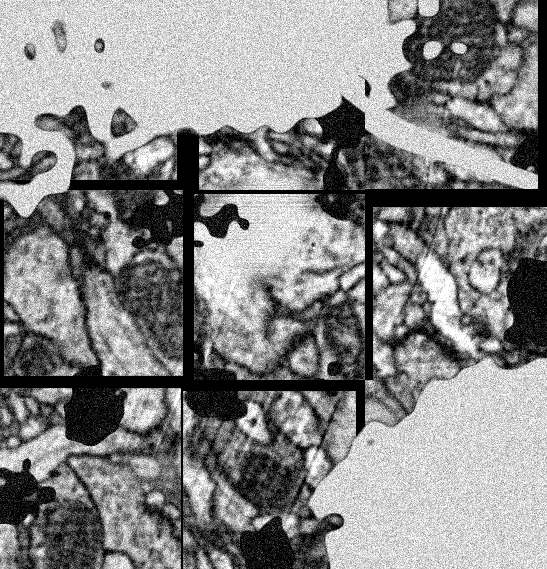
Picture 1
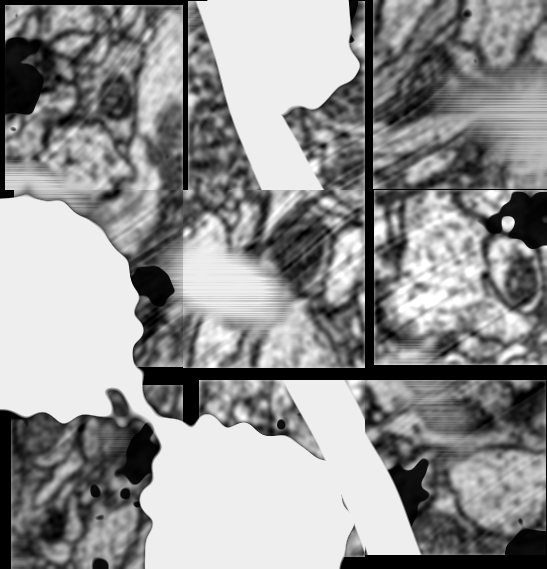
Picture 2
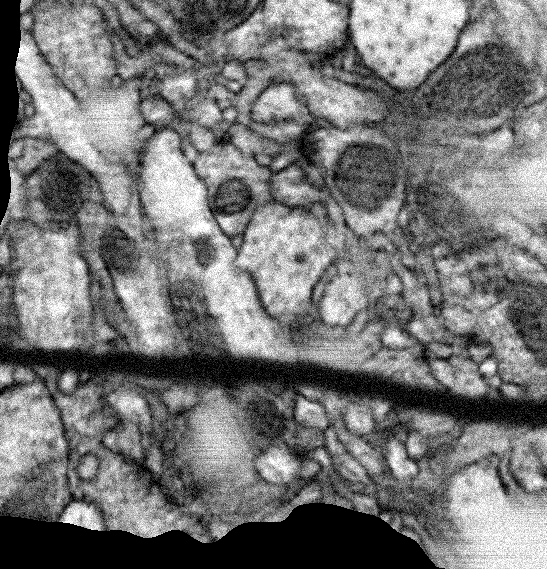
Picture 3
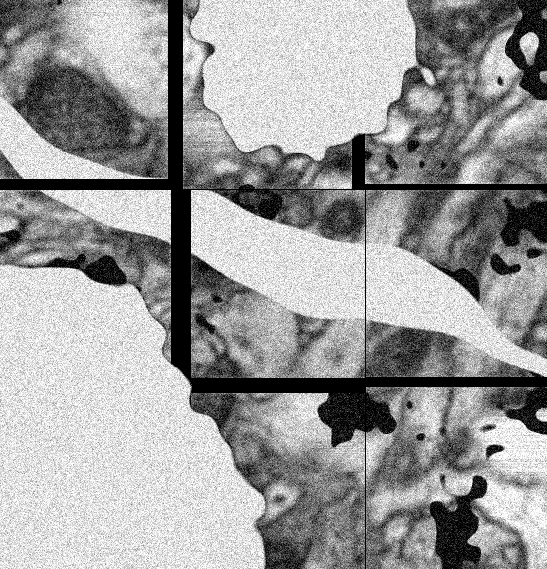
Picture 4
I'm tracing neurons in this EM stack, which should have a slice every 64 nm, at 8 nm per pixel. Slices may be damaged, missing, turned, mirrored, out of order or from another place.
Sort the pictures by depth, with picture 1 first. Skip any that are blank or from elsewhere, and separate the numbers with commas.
1, 4, 3, 2

